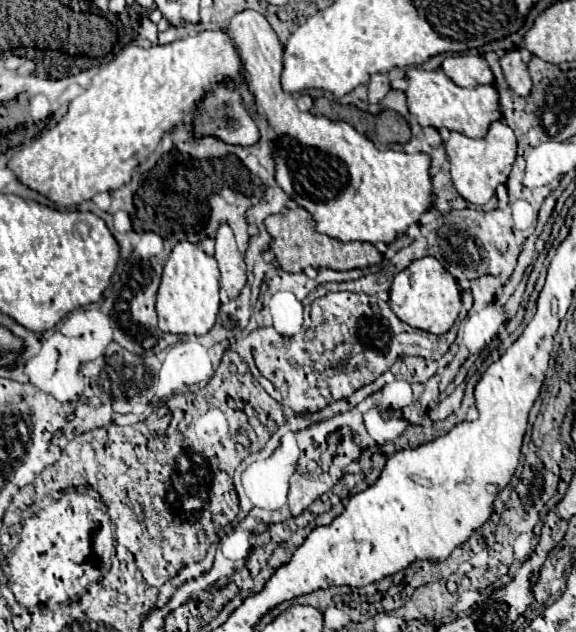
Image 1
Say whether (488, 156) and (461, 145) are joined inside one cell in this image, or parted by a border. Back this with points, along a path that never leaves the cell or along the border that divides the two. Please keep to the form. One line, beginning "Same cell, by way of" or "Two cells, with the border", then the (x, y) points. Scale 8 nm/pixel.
Same cell, by way of (474, 152)

